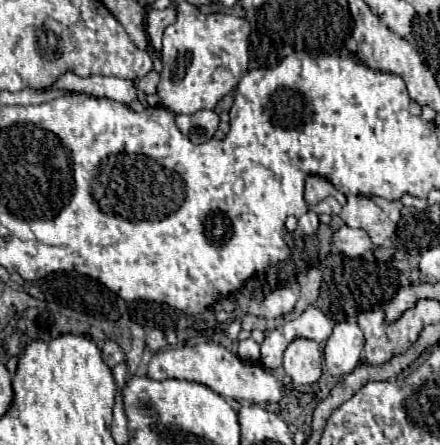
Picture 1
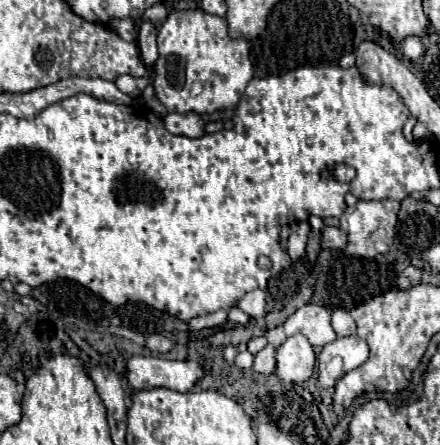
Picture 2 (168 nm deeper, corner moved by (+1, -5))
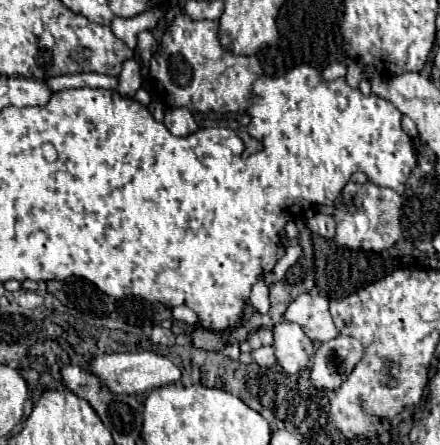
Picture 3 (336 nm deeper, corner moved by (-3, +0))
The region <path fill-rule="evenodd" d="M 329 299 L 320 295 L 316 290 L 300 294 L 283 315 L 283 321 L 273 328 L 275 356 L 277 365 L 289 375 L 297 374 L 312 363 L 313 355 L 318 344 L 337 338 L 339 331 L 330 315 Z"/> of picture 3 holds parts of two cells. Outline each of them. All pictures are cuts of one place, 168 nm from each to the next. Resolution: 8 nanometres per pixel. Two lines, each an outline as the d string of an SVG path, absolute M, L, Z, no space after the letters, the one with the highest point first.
M316 290L305 292L289 304L283 319L299 324L313 343L328 342L339 335L330 315L329 301Z
M283 320L273 331L276 361L283 372L293 375L310 366L317 344L299 324Z

